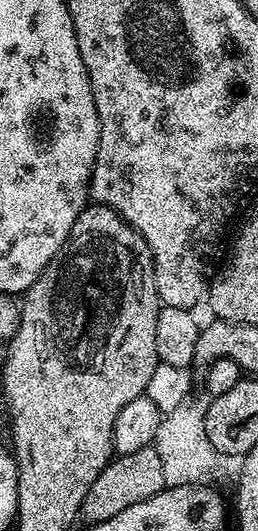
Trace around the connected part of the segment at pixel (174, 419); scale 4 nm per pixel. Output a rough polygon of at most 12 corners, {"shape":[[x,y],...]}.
{"shape":[[209,399],[162,414],[153,446],[166,487],[231,463],[207,438]]}

